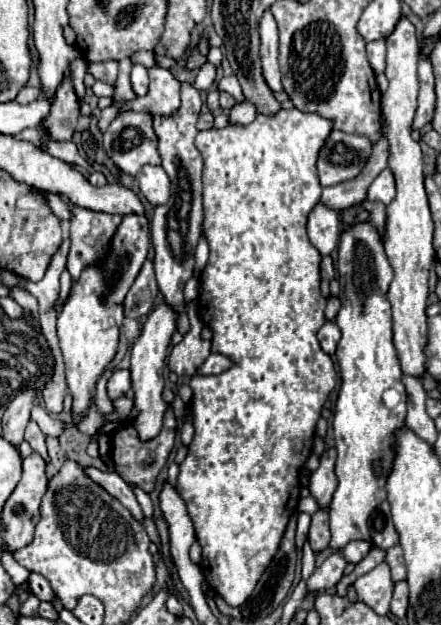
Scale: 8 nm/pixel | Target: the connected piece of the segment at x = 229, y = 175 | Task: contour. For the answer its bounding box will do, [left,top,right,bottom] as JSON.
[176,109,336,607]

